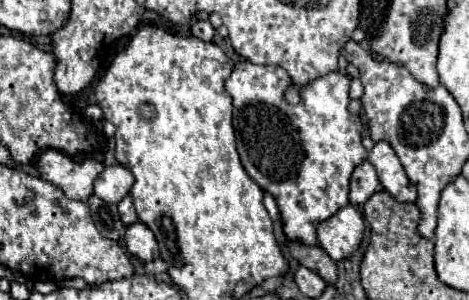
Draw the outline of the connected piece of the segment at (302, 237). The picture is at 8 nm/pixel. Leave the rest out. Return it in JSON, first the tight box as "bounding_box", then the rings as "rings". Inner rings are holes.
{"bounding_box":[226,62,366,246],"rings":[[[238,62],[226,80],[226,92],[234,102],[234,130],[236,130],[236,146],[242,160],[244,170],[250,178],[264,190],[276,198],[282,230],[288,240],[302,242],[308,246],[316,246],[316,226],[326,218],[334,216],[340,208],[348,204],[348,182],[352,170],[366,160],[366,148],[362,146],[362,120],[348,112],[348,88],[350,78],[344,72],[330,72],[312,84],[308,84],[302,92],[300,104],[292,106],[286,102],[284,92],[290,84],[286,70],[280,66],[260,66],[252,62]]]}

